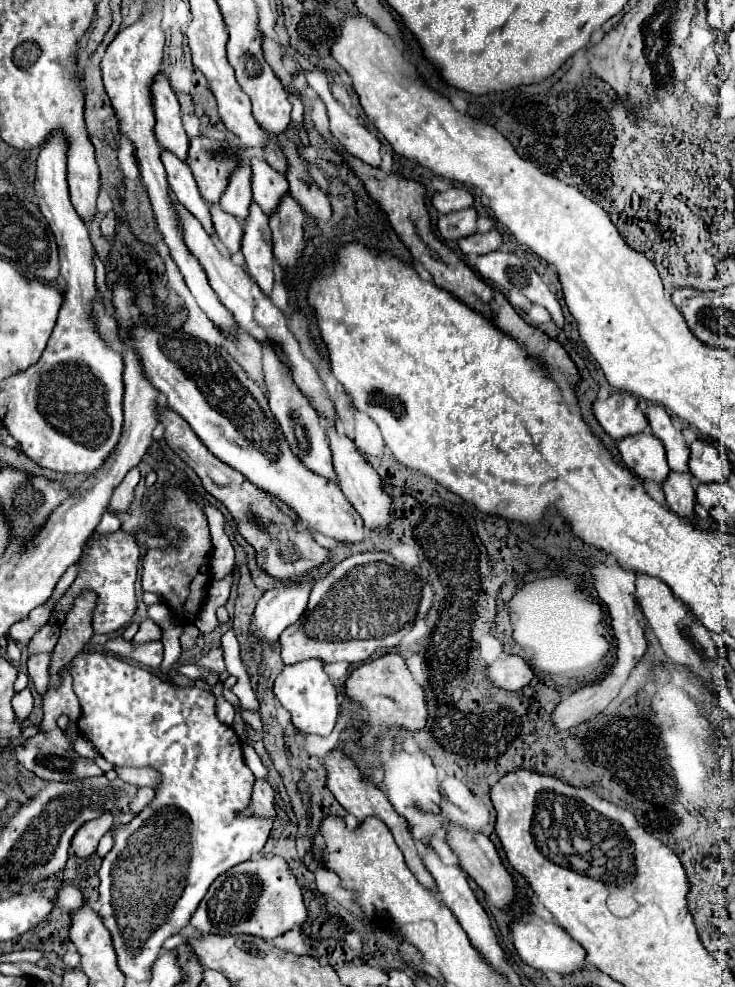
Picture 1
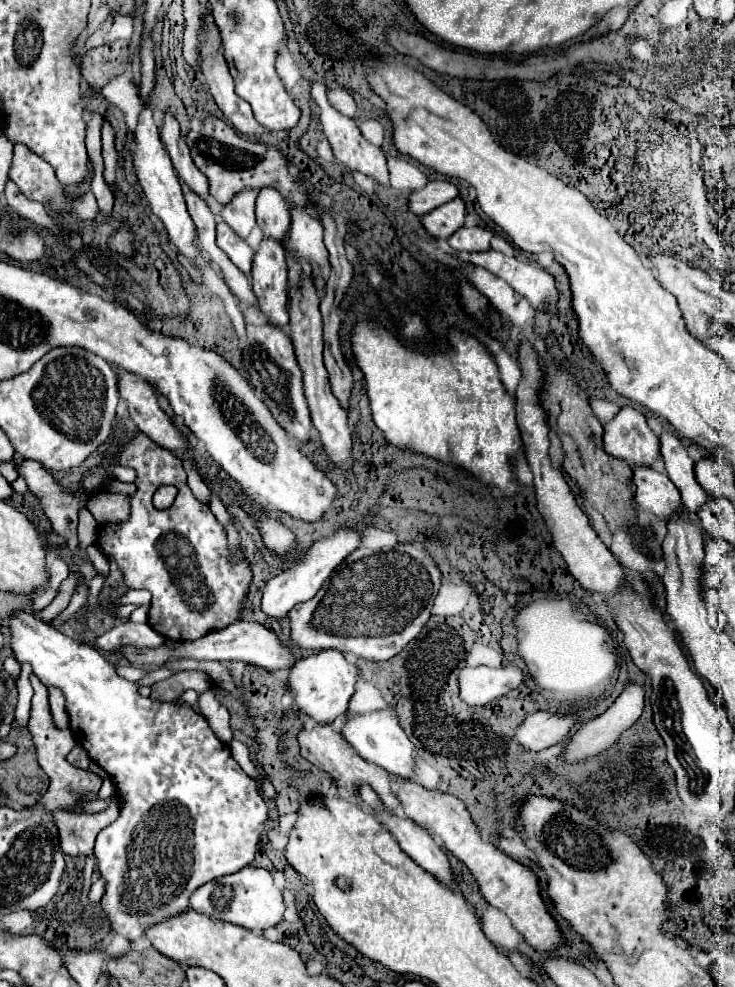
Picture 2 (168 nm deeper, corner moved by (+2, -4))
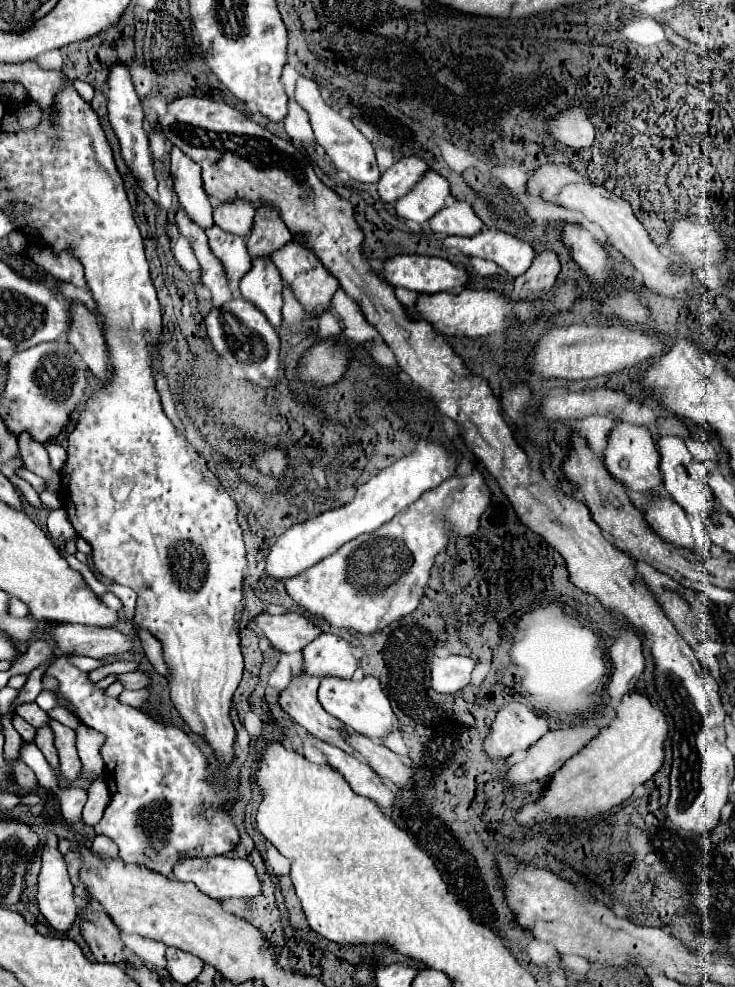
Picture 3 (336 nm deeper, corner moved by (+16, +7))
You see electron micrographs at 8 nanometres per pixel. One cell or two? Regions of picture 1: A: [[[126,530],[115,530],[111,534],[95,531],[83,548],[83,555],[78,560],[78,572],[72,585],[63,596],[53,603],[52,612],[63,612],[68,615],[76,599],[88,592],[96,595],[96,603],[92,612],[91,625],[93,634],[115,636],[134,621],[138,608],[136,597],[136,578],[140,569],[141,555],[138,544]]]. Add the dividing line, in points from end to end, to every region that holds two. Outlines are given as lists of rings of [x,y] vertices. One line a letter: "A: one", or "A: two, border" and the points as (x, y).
A: one

